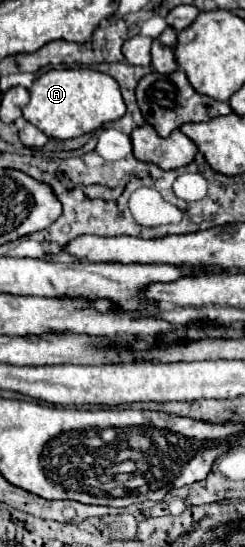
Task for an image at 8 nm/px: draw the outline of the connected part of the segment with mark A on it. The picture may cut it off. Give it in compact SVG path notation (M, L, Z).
M93 69L47 71L33 81L31 101L23 107L23 117L53 139L73 139L97 131L103 123L125 115L125 101L113 77Z

